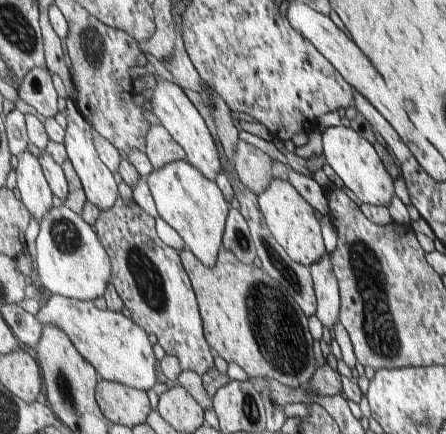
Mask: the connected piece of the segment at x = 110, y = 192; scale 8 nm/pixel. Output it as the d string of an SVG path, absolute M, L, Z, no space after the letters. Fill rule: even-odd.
M69 97L67 99L67 125L65 126L65 142L68 158L73 162L78 176L80 176L85 188L87 197L92 204L96 204L103 211L113 208L116 201L119 199L120 192L118 192L118 182L116 176L97 151L95 143L95 128L88 122L88 119L80 112L78 105Z

